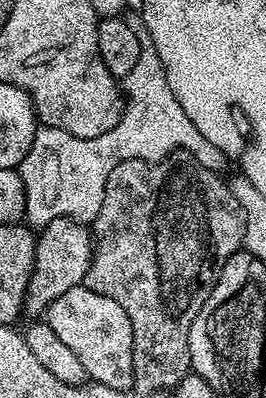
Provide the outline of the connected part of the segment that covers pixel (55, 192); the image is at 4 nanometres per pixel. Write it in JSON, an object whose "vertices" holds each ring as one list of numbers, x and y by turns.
{"vertices":[[143,20,132,21,134,31,138,35,140,54,138,63,130,70,130,75,122,79,122,97,124,112,120,114,118,123,114,128,97,137,75,137,65,129,50,129,47,127,37,128,36,137,18,166,20,178,24,180,25,186,36,185,36,197,40,201,29,200,26,205,26,221,29,226,43,227,49,225,59,217,71,217,73,221,90,223,98,215,98,207,102,207,102,195,106,191,106,179,118,163,126,159,142,159,143,161,161,161,163,157,169,157,171,153,183,151,192,154,202,163,202,167,223,170,226,158,190,119,186,119,186,111,174,99,174,91,170,91,170,83,166,83,166,71,162,67,162,59,158,59,158,51,154,51,154,39,144,29]]}

